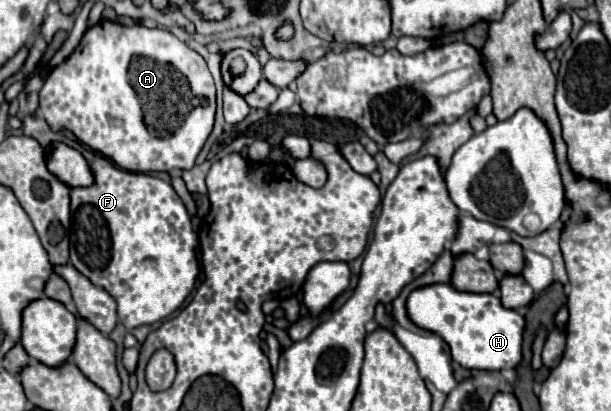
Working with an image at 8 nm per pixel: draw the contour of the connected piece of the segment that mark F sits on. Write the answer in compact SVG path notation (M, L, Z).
M101 154L95 156L89 168L95 182L87 188L71 188L71 266L115 298L119 322L127 330L153 324L185 302L199 274L195 254L199 238L193 232L187 208L173 186L161 178L121 170Z

